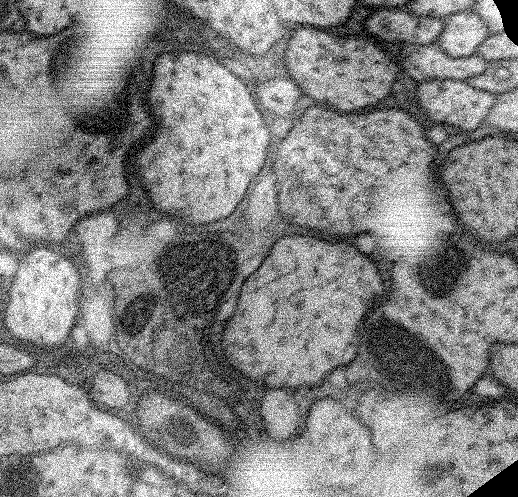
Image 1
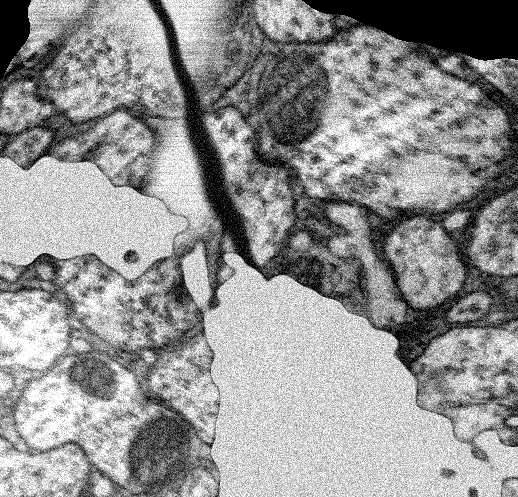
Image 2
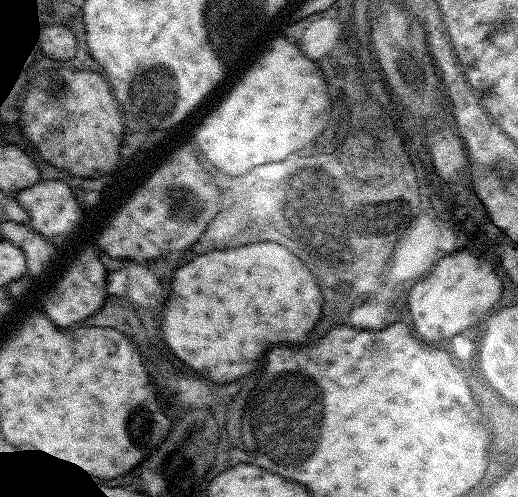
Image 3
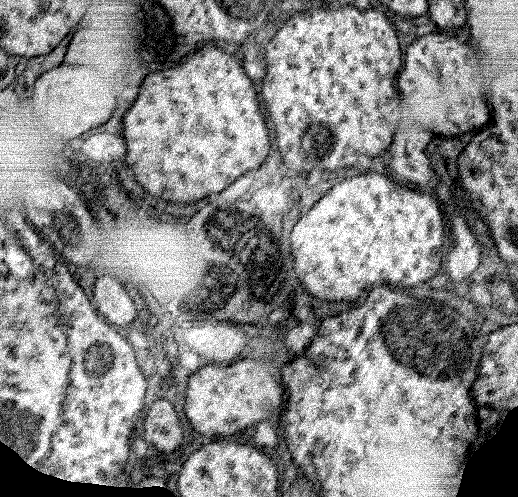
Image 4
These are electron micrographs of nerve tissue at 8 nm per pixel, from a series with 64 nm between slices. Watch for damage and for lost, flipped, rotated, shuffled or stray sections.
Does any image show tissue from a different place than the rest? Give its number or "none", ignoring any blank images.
none

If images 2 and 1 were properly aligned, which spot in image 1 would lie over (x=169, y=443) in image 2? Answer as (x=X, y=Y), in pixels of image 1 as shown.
(x=394, y=356)

